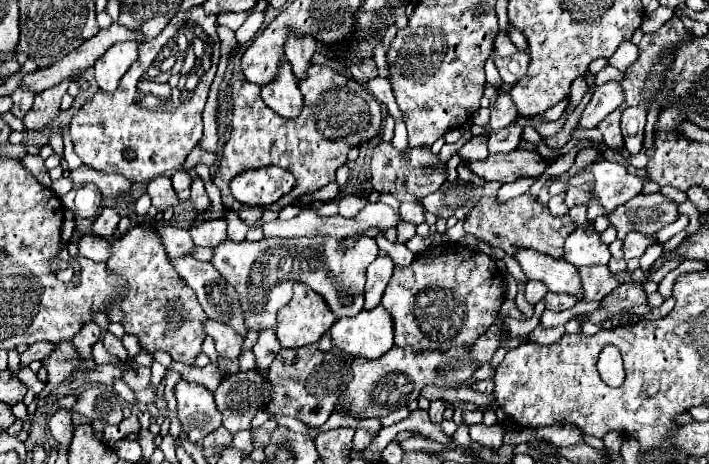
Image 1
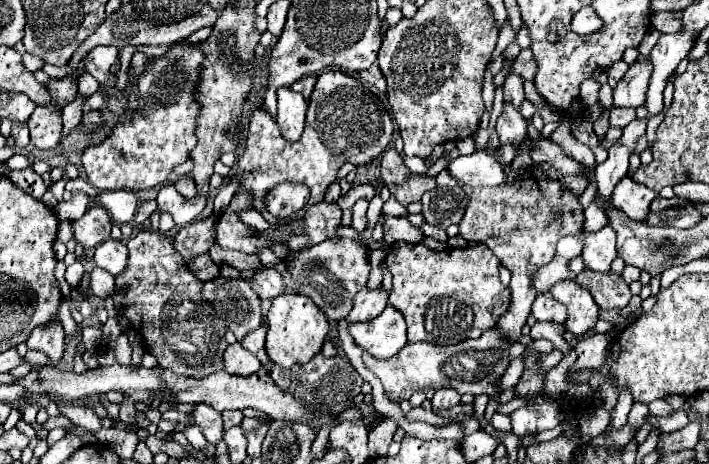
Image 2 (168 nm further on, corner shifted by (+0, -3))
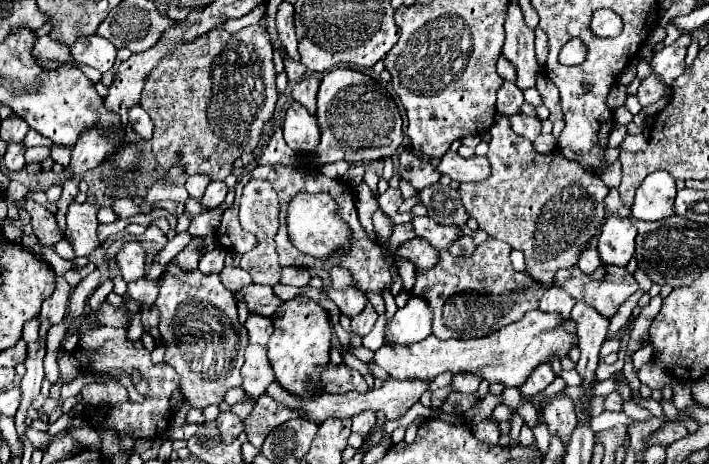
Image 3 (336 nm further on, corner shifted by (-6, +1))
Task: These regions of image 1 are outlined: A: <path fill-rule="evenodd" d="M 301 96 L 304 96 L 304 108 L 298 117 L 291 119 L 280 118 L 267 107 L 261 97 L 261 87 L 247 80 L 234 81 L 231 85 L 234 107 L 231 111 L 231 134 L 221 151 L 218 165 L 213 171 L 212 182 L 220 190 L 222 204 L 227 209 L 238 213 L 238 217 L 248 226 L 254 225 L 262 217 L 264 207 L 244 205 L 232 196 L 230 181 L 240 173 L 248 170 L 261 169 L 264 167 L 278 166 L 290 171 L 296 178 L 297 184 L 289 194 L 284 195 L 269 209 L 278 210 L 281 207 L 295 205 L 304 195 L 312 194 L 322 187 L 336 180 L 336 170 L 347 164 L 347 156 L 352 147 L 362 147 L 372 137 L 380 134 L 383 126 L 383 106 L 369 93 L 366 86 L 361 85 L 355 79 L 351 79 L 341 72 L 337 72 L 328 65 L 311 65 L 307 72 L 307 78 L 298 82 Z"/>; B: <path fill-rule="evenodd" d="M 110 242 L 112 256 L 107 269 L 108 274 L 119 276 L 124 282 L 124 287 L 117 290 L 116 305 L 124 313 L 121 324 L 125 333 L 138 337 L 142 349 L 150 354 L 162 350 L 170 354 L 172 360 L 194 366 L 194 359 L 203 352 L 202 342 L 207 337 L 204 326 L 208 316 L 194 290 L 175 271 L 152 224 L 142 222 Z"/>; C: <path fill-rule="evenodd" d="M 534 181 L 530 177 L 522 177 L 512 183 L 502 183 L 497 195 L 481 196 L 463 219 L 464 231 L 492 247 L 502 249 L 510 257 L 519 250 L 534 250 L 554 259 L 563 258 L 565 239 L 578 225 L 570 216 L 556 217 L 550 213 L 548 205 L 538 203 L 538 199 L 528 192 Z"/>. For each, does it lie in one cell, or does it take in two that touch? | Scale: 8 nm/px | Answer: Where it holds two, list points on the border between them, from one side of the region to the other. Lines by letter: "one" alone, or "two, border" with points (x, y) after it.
A: one
B: one
C: two, border (527, 192), (513, 198), (511, 197), (503, 202), (499, 202), (495, 198), (497, 195)

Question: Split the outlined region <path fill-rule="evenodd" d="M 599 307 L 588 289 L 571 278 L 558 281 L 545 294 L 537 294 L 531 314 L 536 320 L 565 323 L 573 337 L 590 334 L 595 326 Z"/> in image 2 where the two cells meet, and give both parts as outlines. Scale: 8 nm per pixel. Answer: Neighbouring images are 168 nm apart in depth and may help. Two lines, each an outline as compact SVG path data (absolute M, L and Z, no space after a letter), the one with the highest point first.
M571 277L556 282L549 291L553 298L567 309L566 331L571 332L573 337L590 334L599 320L599 307L588 289L584 289Z
M550 291L545 294L537 294L532 303L531 314L536 320L544 320L556 323L565 323L568 317L564 304L557 302Z

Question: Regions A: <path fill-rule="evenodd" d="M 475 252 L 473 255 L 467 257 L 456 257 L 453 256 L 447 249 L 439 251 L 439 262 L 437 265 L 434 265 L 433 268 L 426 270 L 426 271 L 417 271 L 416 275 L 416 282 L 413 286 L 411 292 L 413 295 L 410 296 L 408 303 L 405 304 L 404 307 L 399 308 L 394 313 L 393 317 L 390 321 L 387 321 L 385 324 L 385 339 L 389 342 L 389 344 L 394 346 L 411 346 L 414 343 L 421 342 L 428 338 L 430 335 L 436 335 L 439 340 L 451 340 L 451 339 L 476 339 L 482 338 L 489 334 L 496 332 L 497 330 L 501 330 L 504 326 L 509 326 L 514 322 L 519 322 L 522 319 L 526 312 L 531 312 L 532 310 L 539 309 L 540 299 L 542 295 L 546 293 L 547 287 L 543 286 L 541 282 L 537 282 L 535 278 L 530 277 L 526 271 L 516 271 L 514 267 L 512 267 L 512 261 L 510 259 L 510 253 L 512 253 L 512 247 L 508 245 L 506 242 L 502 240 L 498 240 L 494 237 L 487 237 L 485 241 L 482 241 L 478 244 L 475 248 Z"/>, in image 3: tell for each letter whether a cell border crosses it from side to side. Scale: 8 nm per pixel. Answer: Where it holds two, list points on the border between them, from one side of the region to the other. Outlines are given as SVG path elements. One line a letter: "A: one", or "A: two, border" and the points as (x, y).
A: two, border (413, 295), (417, 294), (427, 302), (432, 315), (433, 334)

